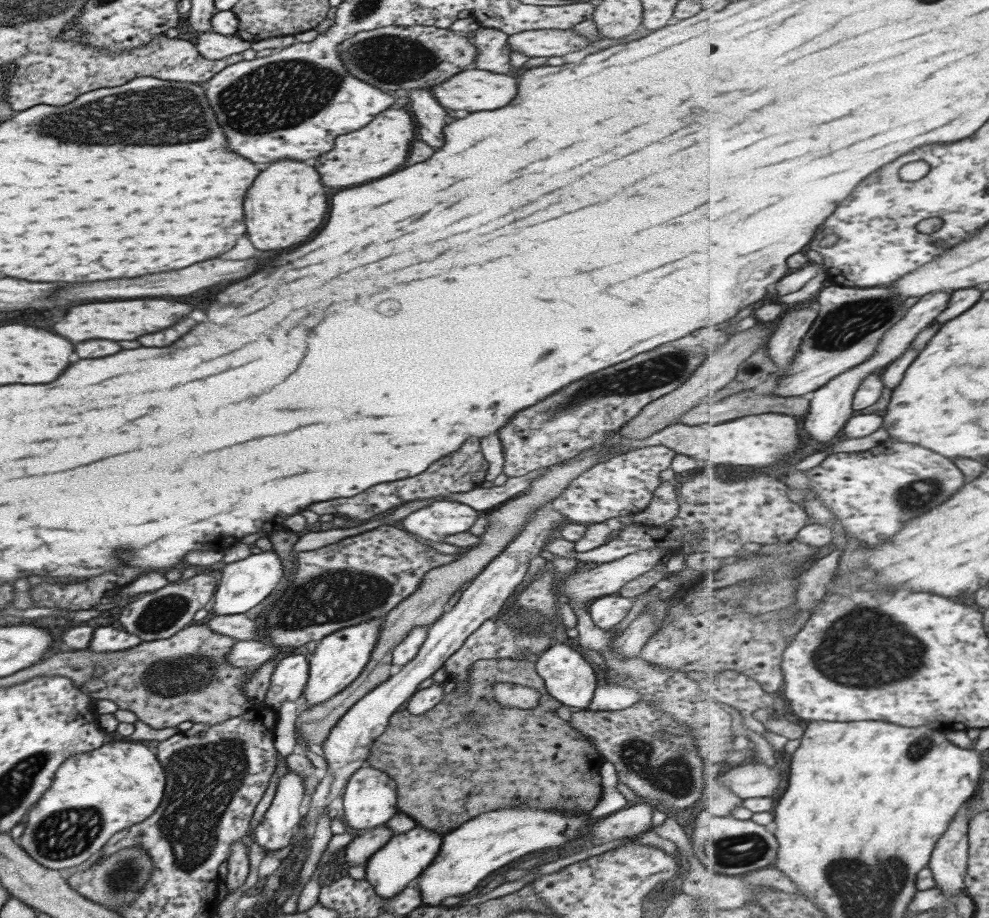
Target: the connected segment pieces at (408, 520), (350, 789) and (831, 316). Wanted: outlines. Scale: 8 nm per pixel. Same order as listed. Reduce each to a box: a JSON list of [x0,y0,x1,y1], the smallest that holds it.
[[403,498,479,542],[341,764,399,832],[773,286,909,397]]

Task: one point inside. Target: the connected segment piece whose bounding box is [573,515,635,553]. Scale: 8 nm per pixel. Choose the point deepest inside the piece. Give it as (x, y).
(595, 535)

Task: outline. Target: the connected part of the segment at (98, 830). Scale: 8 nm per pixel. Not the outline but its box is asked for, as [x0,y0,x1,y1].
[18,742,165,871]

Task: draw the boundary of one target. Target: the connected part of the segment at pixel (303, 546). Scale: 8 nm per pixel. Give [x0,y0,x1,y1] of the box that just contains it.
[292,517,384,552]

